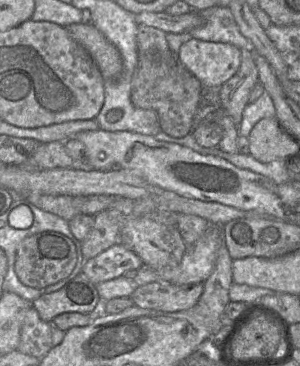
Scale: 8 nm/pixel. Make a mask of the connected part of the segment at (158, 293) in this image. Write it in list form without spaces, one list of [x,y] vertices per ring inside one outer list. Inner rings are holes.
[[[156,281],[139,286],[131,298],[140,308],[179,312],[193,308],[203,291],[203,283],[176,285]]]

